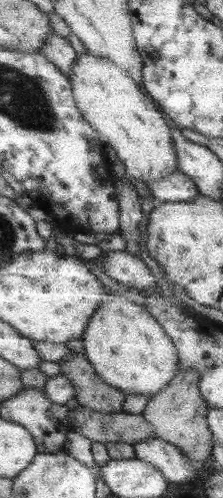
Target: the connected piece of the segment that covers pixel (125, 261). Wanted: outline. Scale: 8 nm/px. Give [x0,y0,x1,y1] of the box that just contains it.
[104,250,158,289]

